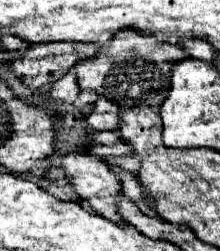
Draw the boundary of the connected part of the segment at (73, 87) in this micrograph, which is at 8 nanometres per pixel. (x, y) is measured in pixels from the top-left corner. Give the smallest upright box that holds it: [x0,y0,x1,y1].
[50,74,80,104]

